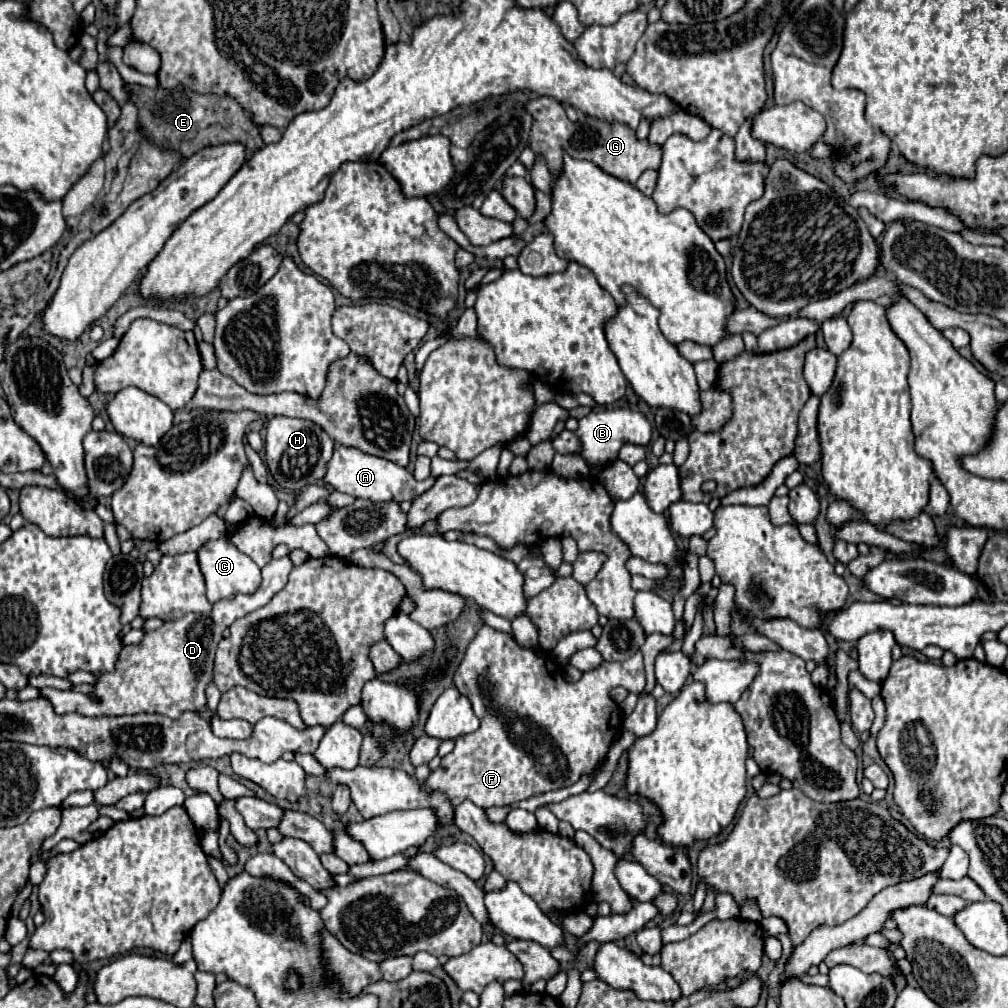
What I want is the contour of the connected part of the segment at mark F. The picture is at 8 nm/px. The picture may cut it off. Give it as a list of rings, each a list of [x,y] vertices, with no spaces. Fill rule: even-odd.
[[[556,578],[550,588],[534,596],[528,602],[528,616],[538,628],[542,648],[540,652],[520,648],[512,636],[506,636],[504,632],[498,632],[490,626],[482,626],[454,672],[456,688],[472,702],[474,712],[482,724],[476,732],[460,736],[456,740],[456,748],[442,758],[440,768],[434,770],[424,782],[426,790],[444,792],[454,806],[458,806],[462,800],[472,800],[480,808],[504,806],[570,786],[578,782],[580,776],[592,774],[596,768],[600,768],[602,762],[606,762],[608,748],[622,728],[622,714],[618,704],[610,698],[610,690],[614,686],[624,686],[634,694],[644,690],[646,680],[642,652],[636,652],[624,662],[604,662],[600,668],[596,668],[596,672],[586,672],[574,684],[566,682],[562,670],[552,662],[550,650],[558,644],[558,640],[598,624],[598,612],[594,604],[588,600],[584,586],[574,578]]]

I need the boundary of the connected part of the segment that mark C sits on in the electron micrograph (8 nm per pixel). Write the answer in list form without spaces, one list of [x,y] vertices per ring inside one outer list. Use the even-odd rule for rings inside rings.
[[[226,536],[218,540],[208,540],[202,548],[198,548],[198,564],[206,580],[210,604],[214,604],[218,598],[234,596],[236,592],[252,594],[260,586],[260,568],[256,566],[256,562],[244,552],[240,552]]]

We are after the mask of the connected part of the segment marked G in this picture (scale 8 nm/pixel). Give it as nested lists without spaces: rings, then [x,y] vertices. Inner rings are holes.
[[[550,96],[534,98],[528,102],[526,108],[534,118],[528,144],[536,154],[542,154],[548,160],[550,172],[556,172],[556,168],[560,168],[560,160],[564,152],[568,152],[572,158],[592,160],[594,164],[604,168],[604,172],[620,180],[628,180],[630,184],[634,184],[644,170],[660,168],[662,148],[658,144],[650,144],[648,140],[638,140],[636,132],[626,124],[598,120],[592,116],[584,116],[578,122],[570,122],[562,104]]]

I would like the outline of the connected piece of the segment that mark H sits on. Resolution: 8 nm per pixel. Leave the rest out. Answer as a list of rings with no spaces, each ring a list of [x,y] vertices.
[[[274,416],[268,420],[268,426],[266,426],[264,450],[266,450],[266,466],[276,486],[298,492],[324,478],[326,464],[332,458],[334,442],[318,424],[312,424],[310,420]]]

